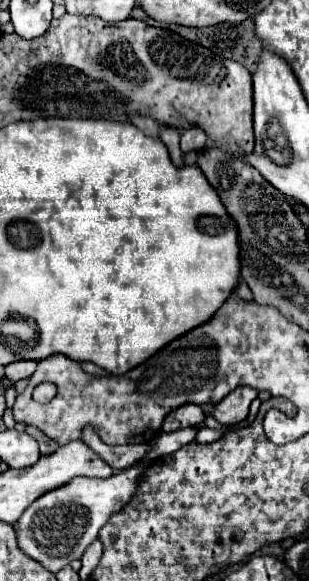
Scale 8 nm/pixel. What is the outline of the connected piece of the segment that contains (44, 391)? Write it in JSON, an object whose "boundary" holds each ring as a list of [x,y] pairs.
{"boundary":[[[44,382],[39,384],[33,391],[32,397],[40,403],[51,401],[57,394],[57,388],[53,383]]]}

